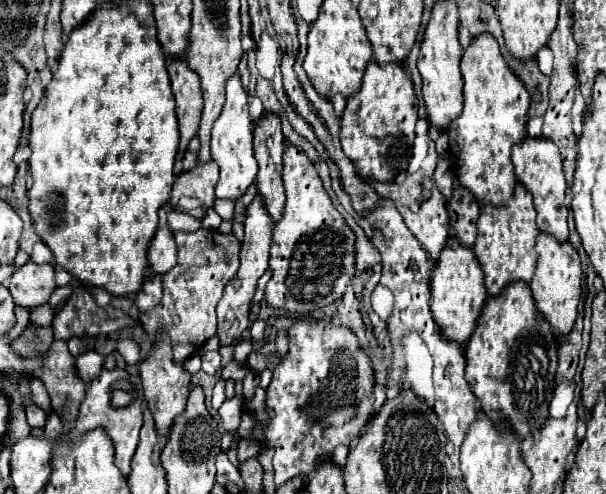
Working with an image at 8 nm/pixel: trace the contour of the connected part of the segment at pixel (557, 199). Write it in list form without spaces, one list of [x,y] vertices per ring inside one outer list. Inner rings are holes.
[[[527,136],[523,142],[513,146],[513,166],[519,182],[525,184],[525,188],[533,194],[535,200],[535,210],[537,210],[537,226],[541,232],[553,234],[559,242],[565,242],[569,238],[567,230],[567,206],[565,206],[565,190],[567,182],[563,176],[563,164],[561,164],[561,154],[553,142],[547,138],[539,136]]]

